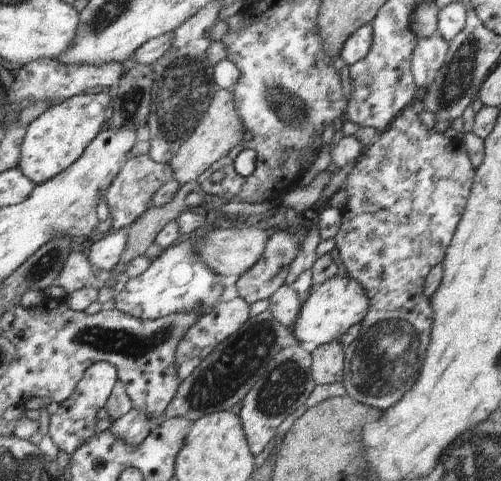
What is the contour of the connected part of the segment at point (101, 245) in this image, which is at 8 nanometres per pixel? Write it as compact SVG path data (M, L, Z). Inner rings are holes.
M121 228L92 244L86 255L88 262L95 268L96 272L98 270L112 271L112 268L120 262L127 238L128 229Z

